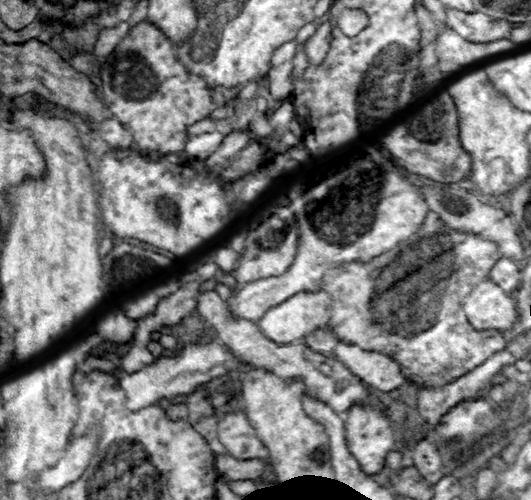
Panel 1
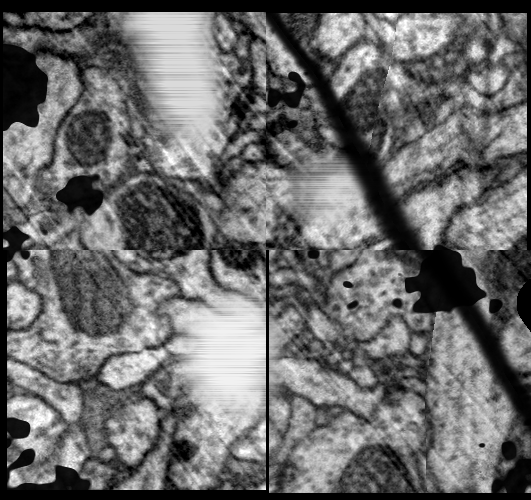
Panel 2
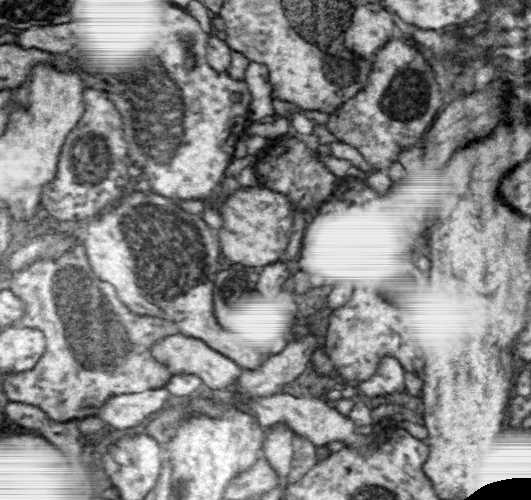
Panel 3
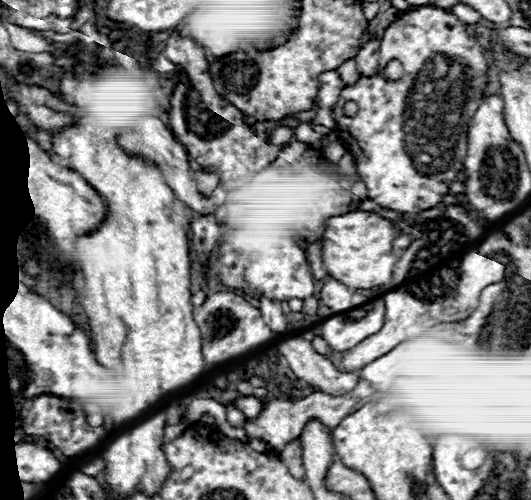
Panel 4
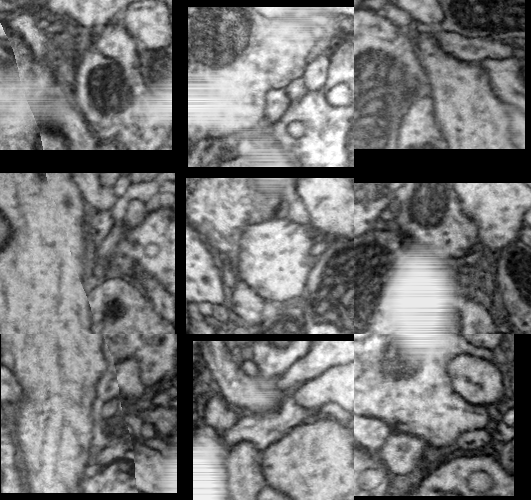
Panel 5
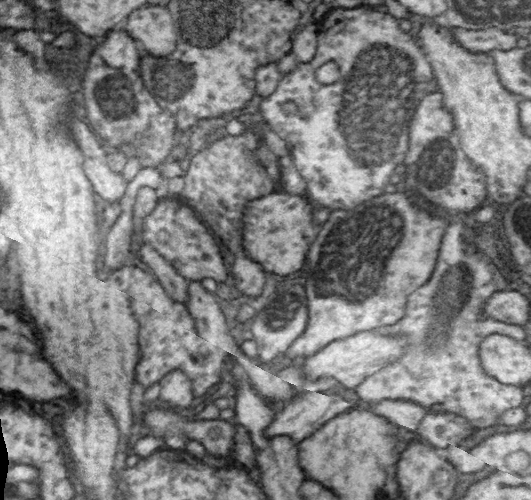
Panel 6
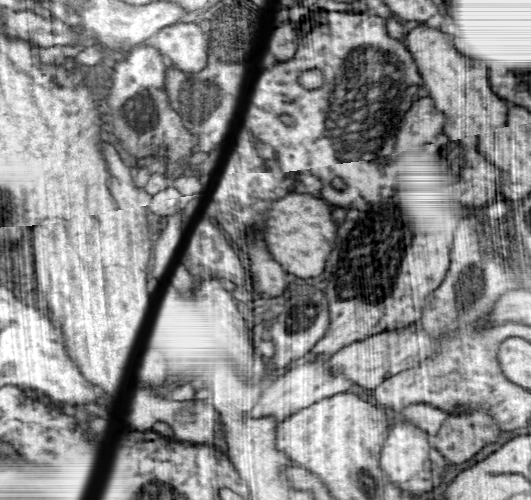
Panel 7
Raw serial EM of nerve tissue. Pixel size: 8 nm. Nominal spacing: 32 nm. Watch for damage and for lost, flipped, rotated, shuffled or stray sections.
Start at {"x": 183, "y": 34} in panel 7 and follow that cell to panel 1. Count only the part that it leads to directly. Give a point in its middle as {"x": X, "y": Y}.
{"x": 170, "y": 10}

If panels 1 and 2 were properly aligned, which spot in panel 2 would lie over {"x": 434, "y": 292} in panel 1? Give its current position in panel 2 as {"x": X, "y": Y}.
{"x": 68, "y": 294}

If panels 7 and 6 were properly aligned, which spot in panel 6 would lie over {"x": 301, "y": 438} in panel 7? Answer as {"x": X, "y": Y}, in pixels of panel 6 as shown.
{"x": 322, "y": 454}

